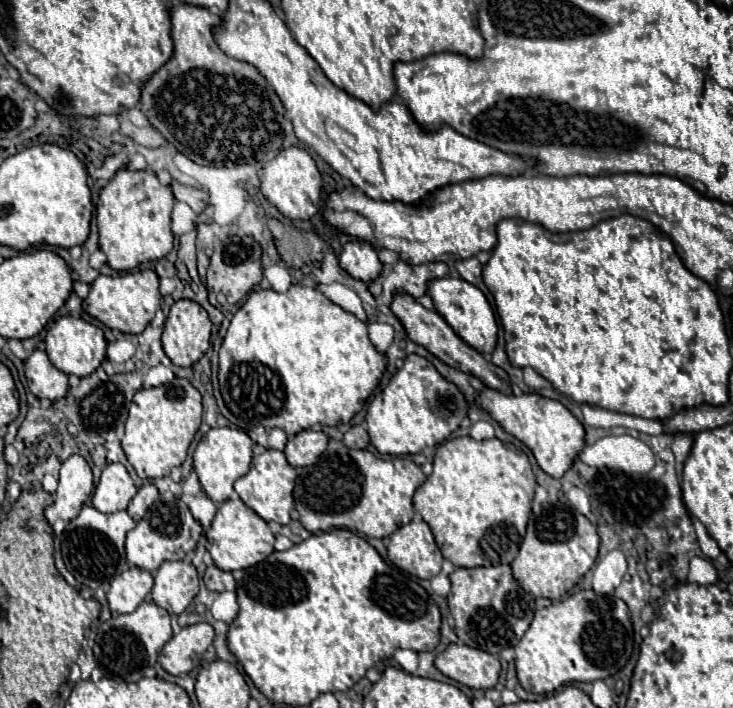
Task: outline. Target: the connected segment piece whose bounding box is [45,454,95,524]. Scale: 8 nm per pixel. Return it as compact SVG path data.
M73 454L63 462L61 476L59 476L59 488L55 492L55 502L45 510L45 516L49 524L53 524L57 518L69 522L73 520L79 510L83 508L85 500L93 494L93 472L89 462Z

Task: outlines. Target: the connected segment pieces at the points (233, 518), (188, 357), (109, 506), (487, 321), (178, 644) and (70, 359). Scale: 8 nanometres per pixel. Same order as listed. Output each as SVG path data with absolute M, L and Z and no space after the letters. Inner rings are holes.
M231 498L219 506L211 528L205 532L207 536L207 550L215 562L217 568L233 572L233 570L245 570L259 562L263 562L275 548L275 536L271 534L267 522L251 512L239 498Z
M179 300L171 306L163 330L163 350L175 366L193 366L207 350L211 338L211 318L193 300Z
M107 464L93 494L93 506L99 512L119 512L129 506L137 488L123 464Z
M441 278L441 280L431 280L429 282L429 296L435 302L437 312L447 320L447 324L475 350L481 354L491 354L497 346L497 320L495 314L485 298L485 294L475 288L473 284L465 282L463 278Z
M207 622L185 626L165 644L159 656L163 670L167 670L173 676L189 674L197 666L195 656L201 658L207 646L213 642L213 638L215 638L215 630Z
M61 316L55 320L55 324L49 328L47 336L45 336L45 344L47 344L47 354L49 360L65 374L75 374L79 378L89 376L91 372L95 372L101 362L107 356L107 340L103 336L103 330L95 324L85 322L83 318L73 318L73 316Z

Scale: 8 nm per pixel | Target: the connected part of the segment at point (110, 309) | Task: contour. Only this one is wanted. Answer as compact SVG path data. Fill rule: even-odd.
M137 270L137 274L121 274L121 276L99 276L89 290L89 296L83 300L83 310L109 326L111 330L119 330L125 334L141 334L147 324L153 320L157 308L161 306L159 292L159 276L149 270Z

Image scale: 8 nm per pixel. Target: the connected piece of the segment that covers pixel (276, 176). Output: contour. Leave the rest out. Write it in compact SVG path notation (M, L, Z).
M285 148L261 170L261 192L263 196L277 206L277 210L291 220L311 220L321 210L321 190L325 182L315 164L303 148Z

